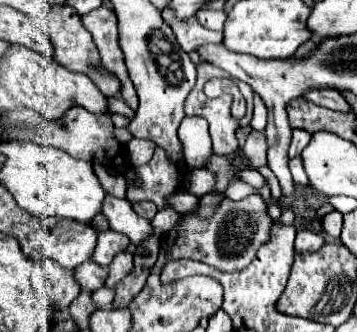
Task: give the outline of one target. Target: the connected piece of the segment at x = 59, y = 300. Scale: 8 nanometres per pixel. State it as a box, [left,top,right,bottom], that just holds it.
[32,259,82,313]

